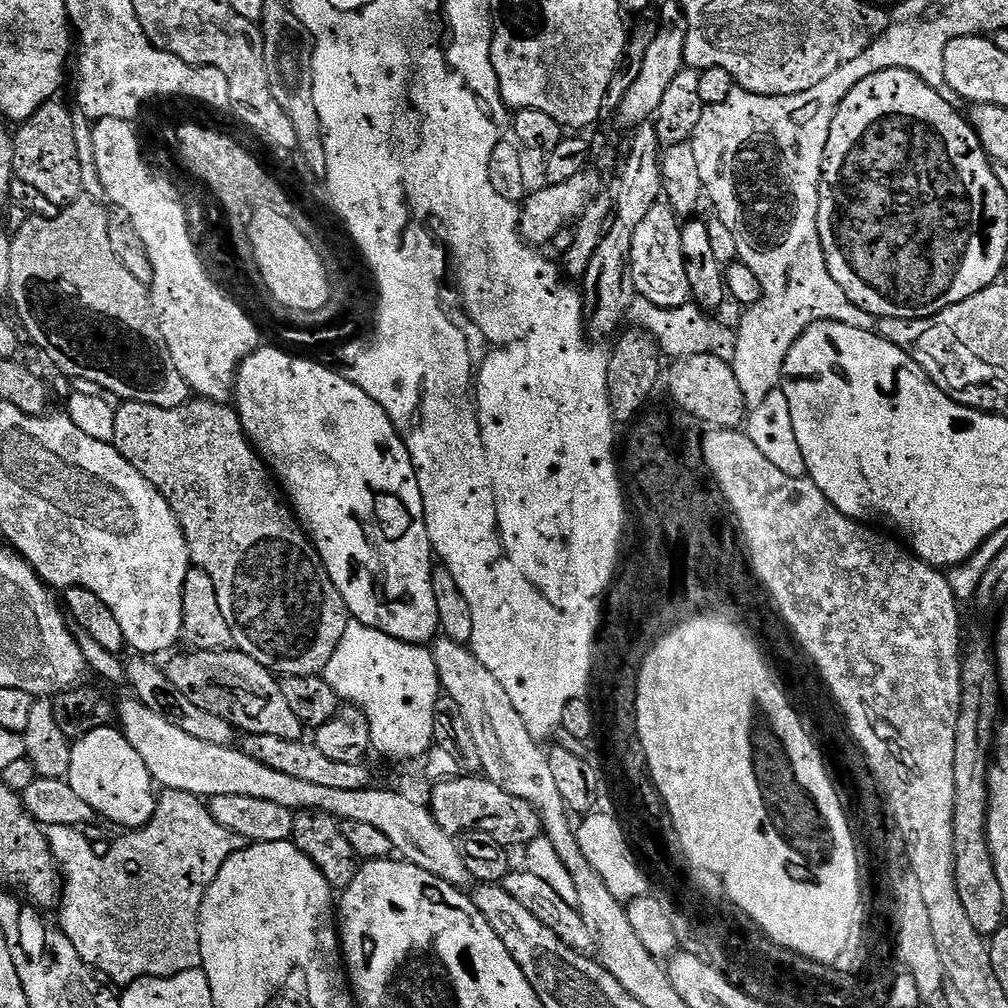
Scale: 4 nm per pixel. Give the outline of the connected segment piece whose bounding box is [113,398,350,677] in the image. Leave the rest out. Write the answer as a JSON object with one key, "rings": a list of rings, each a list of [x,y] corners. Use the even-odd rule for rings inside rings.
{"rings":[[[203,398],[189,399],[187,404],[177,408],[159,408],[149,403],[136,401],[123,401],[116,409],[113,444],[120,454],[142,474],[144,478],[166,498],[166,502],[174,510],[178,522],[184,531],[188,543],[188,554],[195,567],[206,570],[210,578],[214,578],[214,590],[218,590],[218,606],[222,606],[222,615],[232,631],[232,644],[241,652],[245,652],[254,662],[273,674],[286,676],[319,676],[324,668],[334,658],[334,650],[338,650],[338,642],[342,642],[342,634],[346,634],[346,626],[350,622],[350,613],[342,594],[328,577],[324,563],[320,561],[316,547],[308,538],[308,533],[300,526],[287,499],[282,495],[277,481],[274,479],[269,467],[260,459],[260,453],[252,447],[244,434],[244,427],[240,421],[235,407],[228,404],[216,404],[212,400]]]}

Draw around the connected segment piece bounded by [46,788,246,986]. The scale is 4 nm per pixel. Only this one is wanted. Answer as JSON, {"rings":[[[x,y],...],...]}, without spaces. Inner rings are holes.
{"rings":[[[163,789],[148,823],[125,831],[124,837],[105,856],[99,856],[92,849],[80,828],[47,826],[46,831],[53,861],[58,865],[59,875],[60,872],[64,875],[58,927],[70,938],[74,950],[78,950],[89,968],[119,986],[130,985],[144,976],[173,976],[200,968],[198,926],[202,898],[218,870],[222,870],[226,858],[246,846],[243,837],[226,830],[226,826],[213,819],[201,797],[182,790]]]}

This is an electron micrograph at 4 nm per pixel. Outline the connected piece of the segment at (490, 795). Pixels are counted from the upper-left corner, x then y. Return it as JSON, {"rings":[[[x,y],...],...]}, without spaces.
{"rings":[[[457,774],[450,780],[439,781],[433,788],[436,789],[432,792],[430,811],[434,822],[438,822],[438,826],[442,826],[442,830],[447,836],[455,838],[462,832],[485,832],[494,838],[494,842],[505,846],[513,846],[512,844],[526,846],[531,840],[541,839],[542,825],[538,810],[534,806],[530,806],[530,802],[526,802],[522,798],[514,798],[514,794],[506,794],[506,790],[502,790],[502,786],[494,786],[494,782],[490,782],[483,775]]]}

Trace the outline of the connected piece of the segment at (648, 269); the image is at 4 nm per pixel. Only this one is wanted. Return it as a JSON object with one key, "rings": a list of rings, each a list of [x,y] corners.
{"rings":[[[658,202],[646,210],[646,218],[642,218],[642,222],[638,222],[638,230],[634,230],[628,259],[630,279],[639,299],[654,302],[654,306],[677,308],[689,303],[692,295],[680,255],[681,227],[681,221],[671,206],[667,202]]]}

